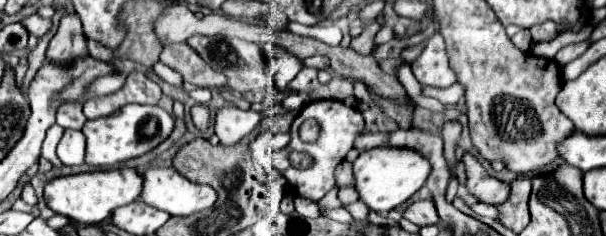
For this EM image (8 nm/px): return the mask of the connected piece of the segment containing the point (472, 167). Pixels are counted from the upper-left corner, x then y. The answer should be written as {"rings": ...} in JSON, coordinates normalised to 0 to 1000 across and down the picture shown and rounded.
{"rings":[[[764,653],[764,678],[767,695],[767,737],[771,737],[771,763],[767,763],[767,797],[794,856],[804,856],[804,864],[820,864],[820,856],[833,856],[833,839],[840,831],[840,788],[837,771],[827,771],[820,763],[817,746],[807,746],[804,720],[787,686],[784,661],[777,653]]]}

